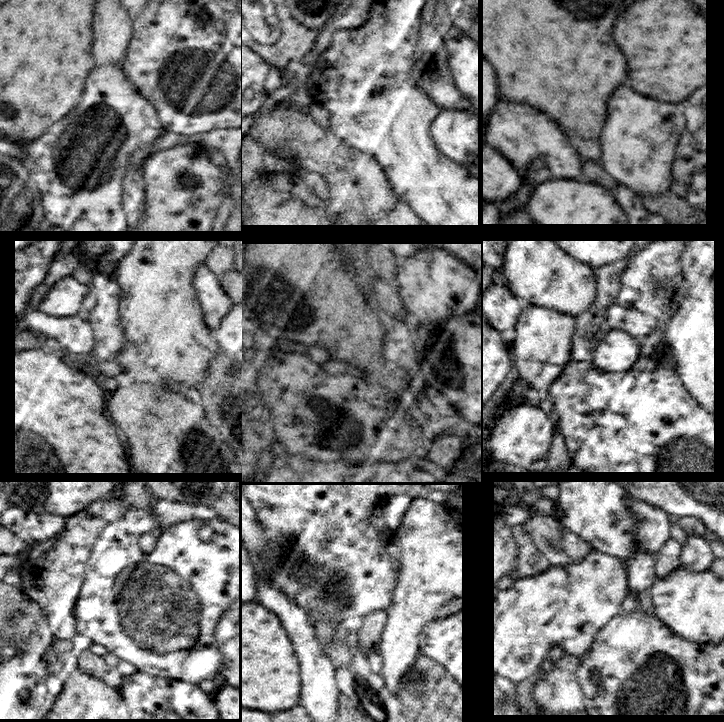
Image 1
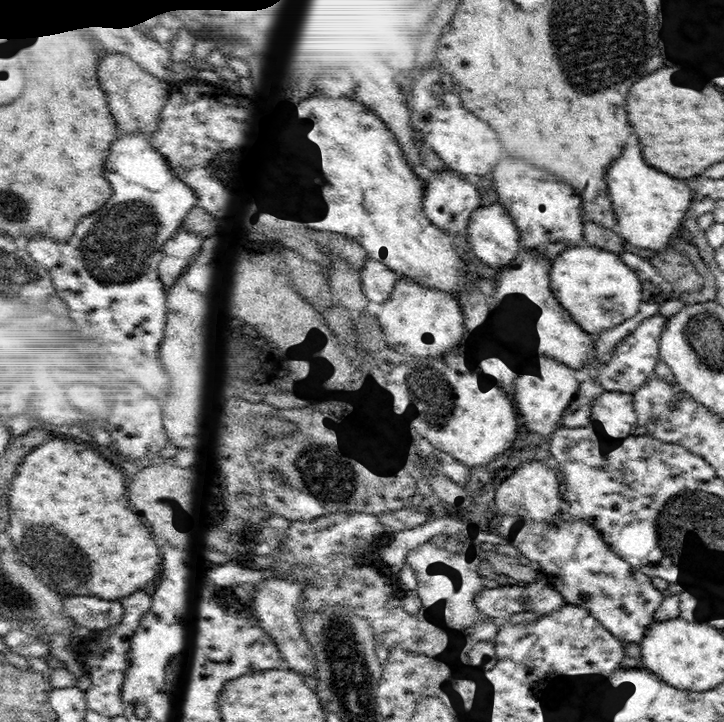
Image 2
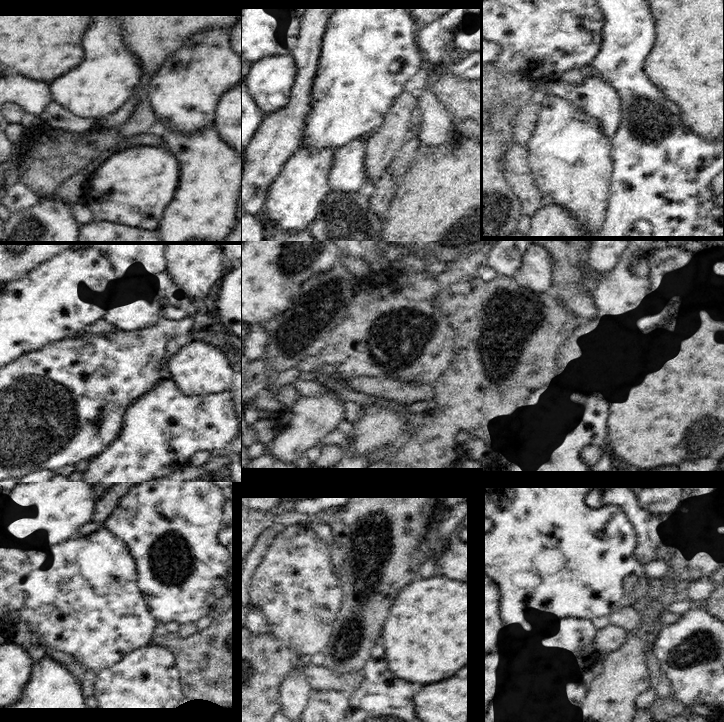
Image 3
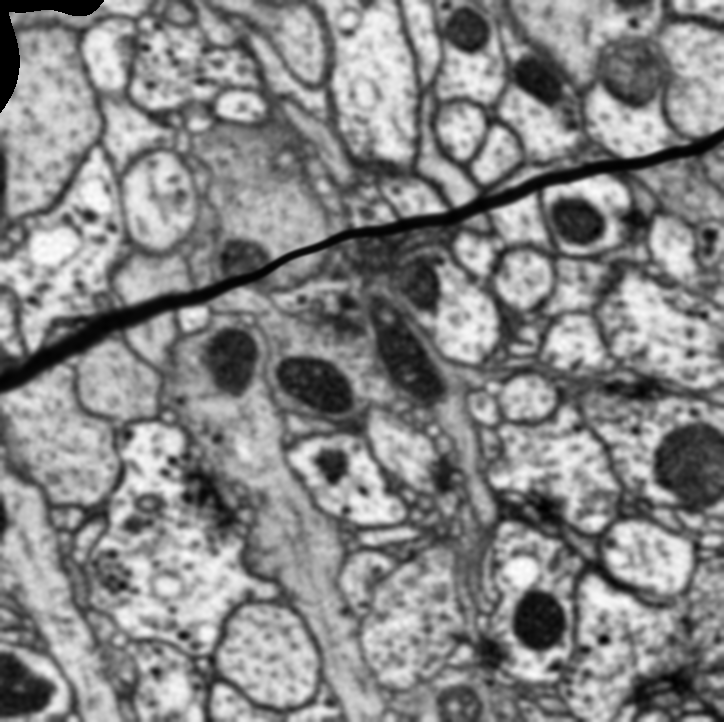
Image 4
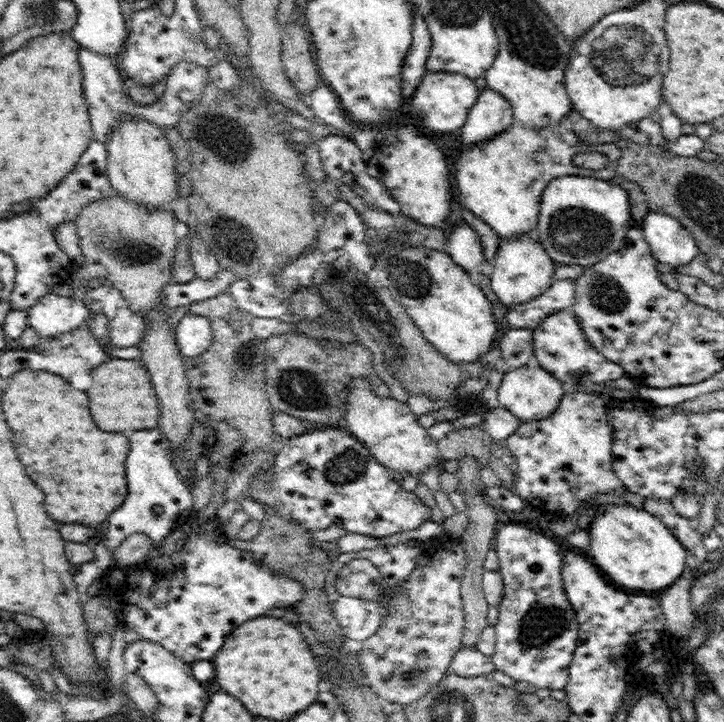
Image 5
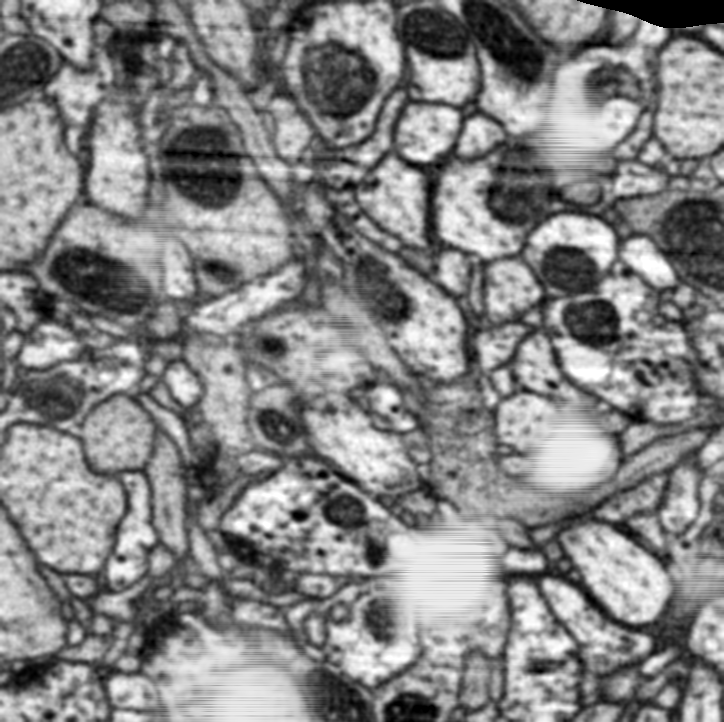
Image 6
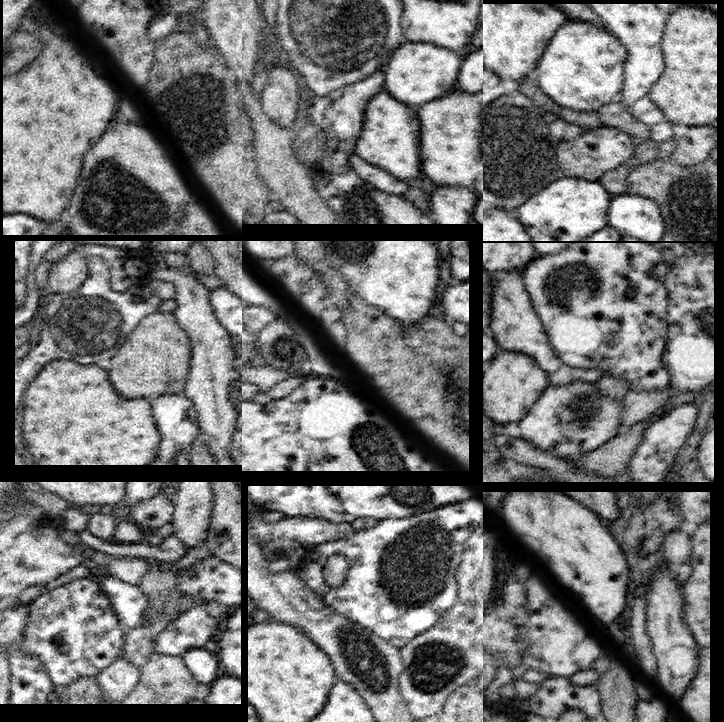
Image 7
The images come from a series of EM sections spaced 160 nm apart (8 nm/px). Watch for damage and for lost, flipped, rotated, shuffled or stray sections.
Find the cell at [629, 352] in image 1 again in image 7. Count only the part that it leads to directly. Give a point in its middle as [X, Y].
[515, 325]

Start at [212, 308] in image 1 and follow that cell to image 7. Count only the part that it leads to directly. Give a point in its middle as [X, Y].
[232, 312]

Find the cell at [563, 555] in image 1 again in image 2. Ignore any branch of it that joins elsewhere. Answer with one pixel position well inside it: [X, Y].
[501, 602]

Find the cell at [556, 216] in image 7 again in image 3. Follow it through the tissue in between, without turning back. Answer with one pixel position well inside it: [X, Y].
[130, 188]

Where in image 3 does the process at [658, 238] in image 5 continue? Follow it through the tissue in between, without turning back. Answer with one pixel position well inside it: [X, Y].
[44, 236]

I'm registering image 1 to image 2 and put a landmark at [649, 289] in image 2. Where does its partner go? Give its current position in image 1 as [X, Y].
[631, 213]

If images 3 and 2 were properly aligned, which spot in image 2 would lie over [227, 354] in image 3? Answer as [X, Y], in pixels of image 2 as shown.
[501, 464]

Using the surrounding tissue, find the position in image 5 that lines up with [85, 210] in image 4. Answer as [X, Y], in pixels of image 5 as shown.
[78, 191]

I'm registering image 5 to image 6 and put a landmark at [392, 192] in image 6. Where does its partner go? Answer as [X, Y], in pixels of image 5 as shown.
[402, 152]

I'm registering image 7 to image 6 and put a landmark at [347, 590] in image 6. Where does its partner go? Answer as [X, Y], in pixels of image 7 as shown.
[378, 535]

